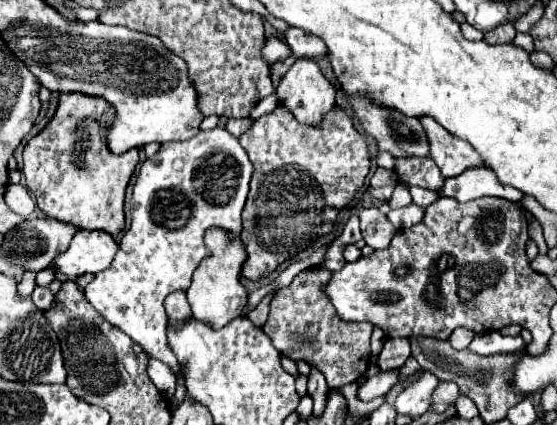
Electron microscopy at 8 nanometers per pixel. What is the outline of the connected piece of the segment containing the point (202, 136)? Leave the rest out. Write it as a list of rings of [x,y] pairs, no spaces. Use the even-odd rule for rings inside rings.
[[[223,127],[199,131],[189,141],[163,143],[161,149],[141,165],[137,183],[133,187],[131,225],[119,241],[119,251],[117,251],[117,257],[113,259],[113,265],[107,271],[97,273],[93,283],[83,289],[87,301],[111,325],[115,325],[123,333],[127,333],[151,357],[155,357],[171,367],[171,371],[177,377],[177,389],[175,389],[173,397],[179,405],[185,401],[187,389],[185,389],[185,379],[181,375],[179,363],[173,357],[173,351],[169,349],[169,345],[165,341],[167,315],[165,315],[163,301],[169,293],[173,293],[177,289],[187,289],[195,267],[201,263],[203,257],[207,257],[207,249],[203,245],[203,233],[207,227],[217,225],[217,227],[231,229],[233,233],[241,231],[241,211],[243,211],[245,199],[249,195],[251,175],[253,175],[253,165],[245,153],[245,149],[239,145],[237,137],[231,135]]]

